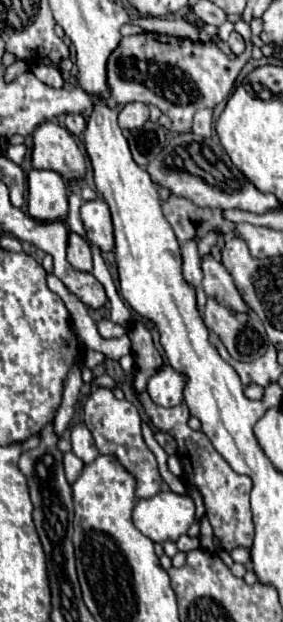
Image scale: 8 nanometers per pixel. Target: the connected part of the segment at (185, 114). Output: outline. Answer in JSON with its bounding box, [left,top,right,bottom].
[107,33,247,133]

